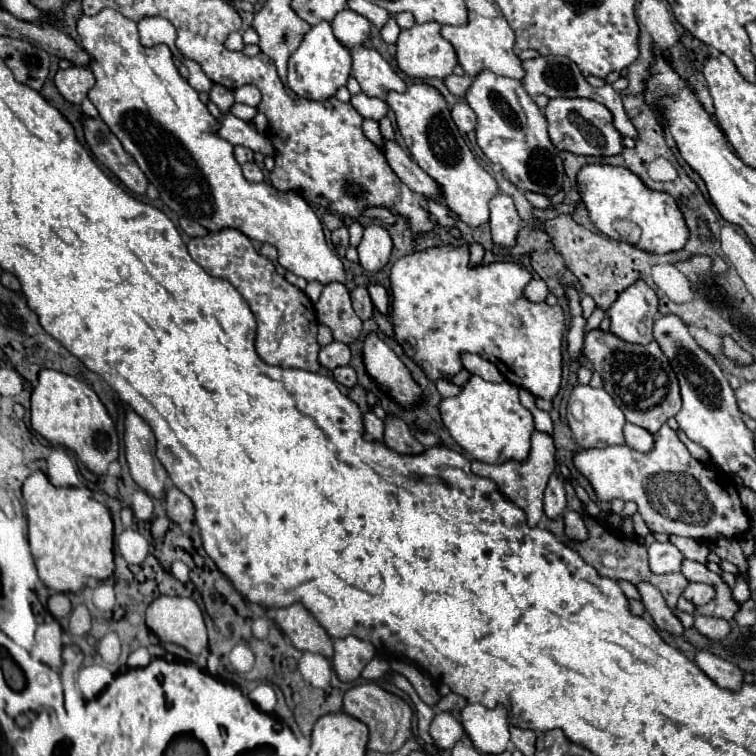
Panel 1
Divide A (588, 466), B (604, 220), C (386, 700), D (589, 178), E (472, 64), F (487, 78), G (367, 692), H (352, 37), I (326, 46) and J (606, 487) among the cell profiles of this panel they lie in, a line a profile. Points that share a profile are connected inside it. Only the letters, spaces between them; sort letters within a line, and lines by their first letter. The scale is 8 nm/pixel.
A J
B D
C G
E
F
H
I

